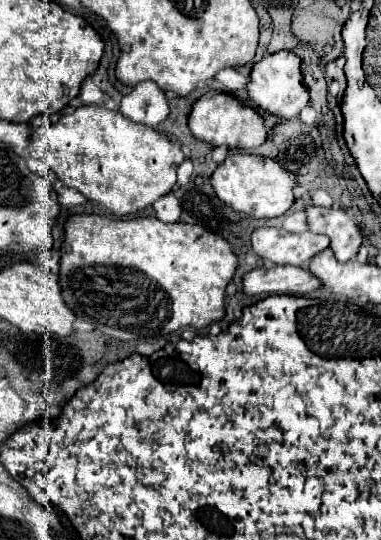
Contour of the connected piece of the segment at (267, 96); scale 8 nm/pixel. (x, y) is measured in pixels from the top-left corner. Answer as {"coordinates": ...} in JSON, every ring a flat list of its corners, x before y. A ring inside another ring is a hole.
{"coordinates":[[276,52,260,62,254,64,250,72,248,82,248,96,250,100,262,108,268,114,274,114,278,118,294,118,300,114,300,110,308,104,308,88,304,86,302,72,300,72,300,58,292,52]]}

